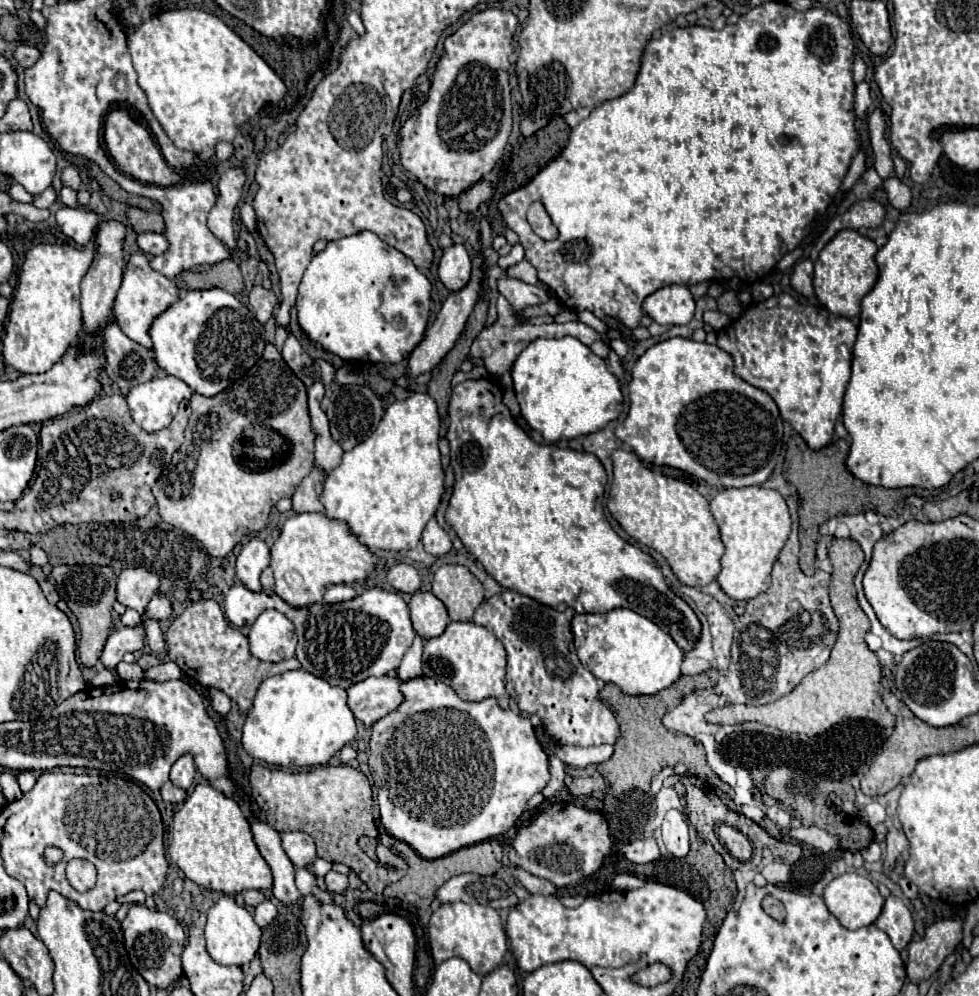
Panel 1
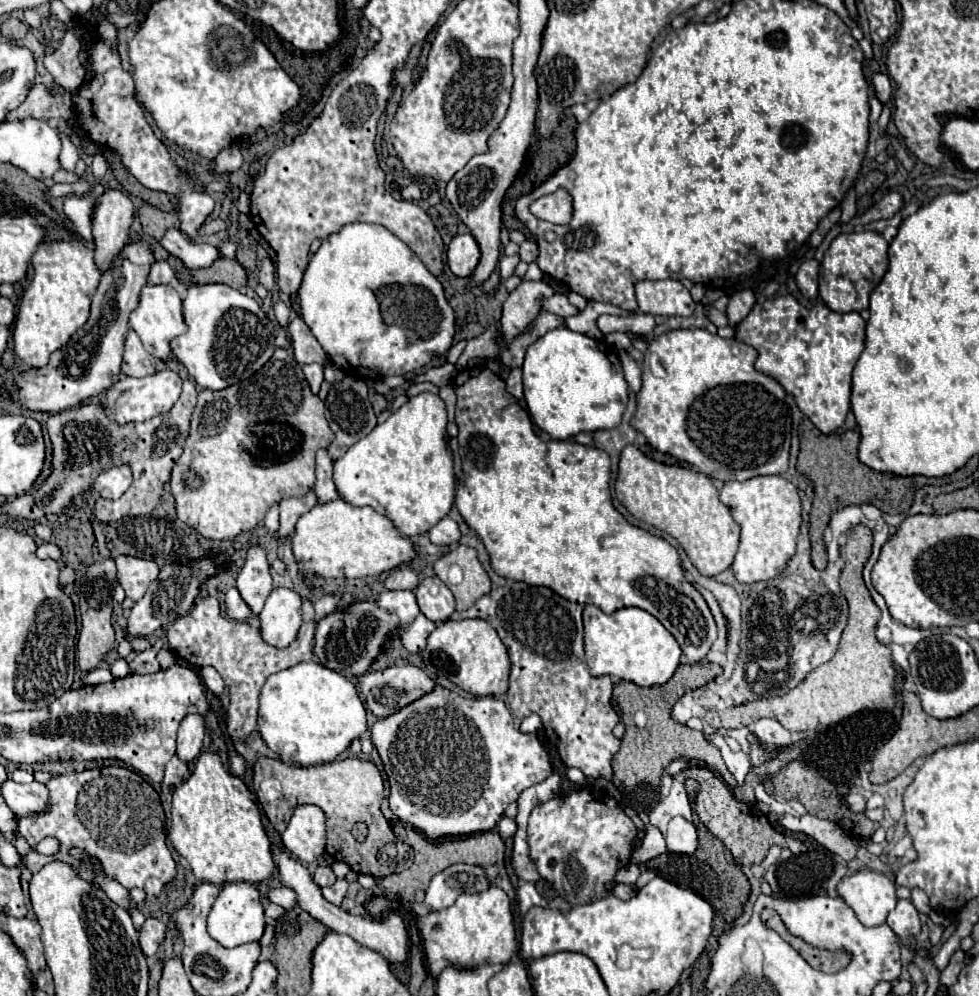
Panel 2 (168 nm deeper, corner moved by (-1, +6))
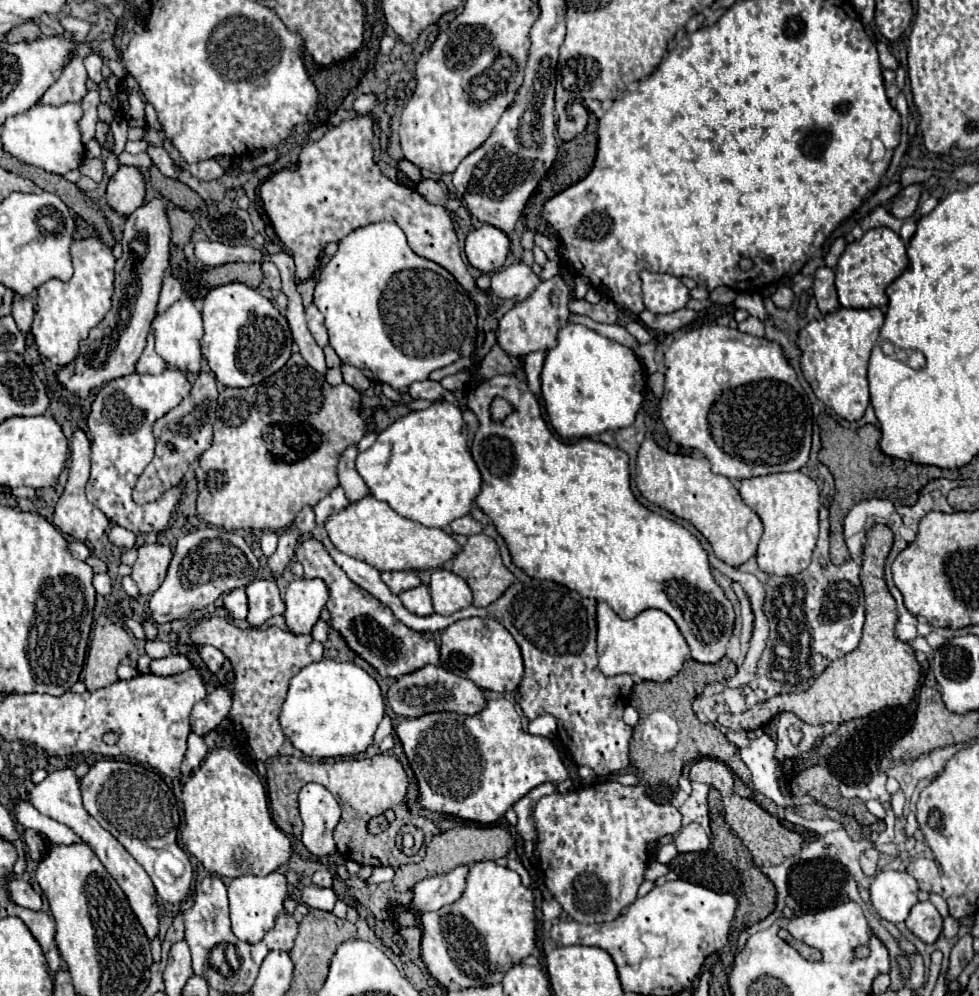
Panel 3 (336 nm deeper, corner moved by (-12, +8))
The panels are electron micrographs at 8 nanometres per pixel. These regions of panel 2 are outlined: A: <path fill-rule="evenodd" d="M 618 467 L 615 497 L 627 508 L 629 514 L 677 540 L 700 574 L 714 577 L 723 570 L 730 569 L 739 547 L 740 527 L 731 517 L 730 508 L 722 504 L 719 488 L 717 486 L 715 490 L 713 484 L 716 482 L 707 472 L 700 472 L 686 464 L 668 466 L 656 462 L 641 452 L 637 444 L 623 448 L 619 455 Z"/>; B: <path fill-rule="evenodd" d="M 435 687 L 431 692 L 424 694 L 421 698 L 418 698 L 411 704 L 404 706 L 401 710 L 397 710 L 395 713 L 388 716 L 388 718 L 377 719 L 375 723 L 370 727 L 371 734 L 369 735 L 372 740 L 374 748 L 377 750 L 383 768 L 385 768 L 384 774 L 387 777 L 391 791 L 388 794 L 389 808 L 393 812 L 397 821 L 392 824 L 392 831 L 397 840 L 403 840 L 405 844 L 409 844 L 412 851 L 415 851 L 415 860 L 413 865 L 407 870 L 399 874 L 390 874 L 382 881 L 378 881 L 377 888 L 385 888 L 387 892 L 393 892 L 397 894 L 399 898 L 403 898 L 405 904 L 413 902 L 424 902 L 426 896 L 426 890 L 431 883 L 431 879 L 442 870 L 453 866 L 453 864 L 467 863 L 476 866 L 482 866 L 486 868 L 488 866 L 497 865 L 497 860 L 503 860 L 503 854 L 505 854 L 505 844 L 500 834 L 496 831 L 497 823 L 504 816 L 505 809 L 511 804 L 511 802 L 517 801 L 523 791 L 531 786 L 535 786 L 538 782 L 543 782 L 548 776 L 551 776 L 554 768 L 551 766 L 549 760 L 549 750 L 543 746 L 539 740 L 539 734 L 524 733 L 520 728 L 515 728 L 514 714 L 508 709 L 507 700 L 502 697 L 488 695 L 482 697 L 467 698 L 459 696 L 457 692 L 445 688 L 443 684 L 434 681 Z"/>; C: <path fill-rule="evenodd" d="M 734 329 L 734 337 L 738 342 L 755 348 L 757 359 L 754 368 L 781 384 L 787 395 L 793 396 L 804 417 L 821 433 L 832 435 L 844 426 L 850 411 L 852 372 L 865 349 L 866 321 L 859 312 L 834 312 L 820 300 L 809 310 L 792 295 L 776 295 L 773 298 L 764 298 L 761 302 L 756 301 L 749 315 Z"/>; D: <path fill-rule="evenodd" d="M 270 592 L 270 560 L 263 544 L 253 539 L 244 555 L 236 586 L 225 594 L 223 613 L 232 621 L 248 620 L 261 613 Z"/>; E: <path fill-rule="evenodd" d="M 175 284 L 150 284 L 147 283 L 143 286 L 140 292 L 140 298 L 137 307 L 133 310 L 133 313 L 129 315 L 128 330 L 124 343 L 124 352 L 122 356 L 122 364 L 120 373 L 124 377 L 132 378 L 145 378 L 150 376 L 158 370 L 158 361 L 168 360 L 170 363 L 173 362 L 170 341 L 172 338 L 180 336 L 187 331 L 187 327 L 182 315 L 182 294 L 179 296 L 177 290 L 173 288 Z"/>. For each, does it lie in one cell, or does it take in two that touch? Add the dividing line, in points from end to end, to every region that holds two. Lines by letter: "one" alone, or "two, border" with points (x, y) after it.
A: one
B: two, border (397, 821), (410, 824), (429, 840), (463, 836), (495, 829)
C: one
D: two, border (236, 586), (242, 599), (254, 614)
E: two, border (130, 329), (136, 333), (142, 345), (157, 361)

